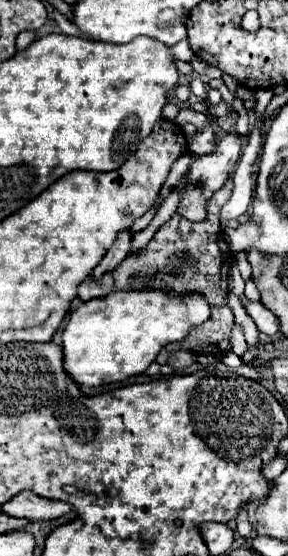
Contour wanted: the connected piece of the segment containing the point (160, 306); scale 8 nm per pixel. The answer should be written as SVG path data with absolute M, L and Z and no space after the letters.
M116 291L100 299L82 303L72 311L68 325L62 331L62 351L64 351L64 371L78 383L86 387L100 387L116 381L124 381L132 375L140 375L156 359L158 351L174 341L182 341L188 331L210 317L210 307L200 293L172 295L166 291Z

